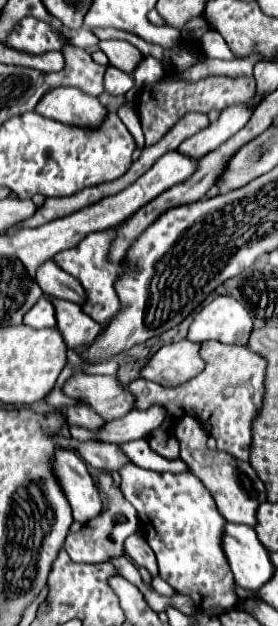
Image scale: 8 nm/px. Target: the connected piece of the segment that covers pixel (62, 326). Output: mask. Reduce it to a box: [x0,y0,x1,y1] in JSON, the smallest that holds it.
[51,298,103,350]

